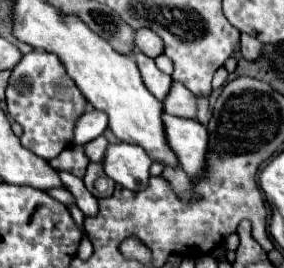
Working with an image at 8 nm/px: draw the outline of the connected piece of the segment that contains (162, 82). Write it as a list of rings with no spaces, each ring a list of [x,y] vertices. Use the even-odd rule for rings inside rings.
[[[133,45],[133,57],[135,57],[137,65],[139,65],[139,71],[141,71],[141,77],[143,77],[145,87],[147,87],[159,101],[163,101],[163,97],[167,97],[167,93],[169,93],[169,89],[171,89],[171,81],[173,81],[173,79],[171,79],[169,75],[161,73],[151,57],[147,57],[147,55],[143,55],[143,53],[135,53],[135,49],[137,49],[137,47]]]

